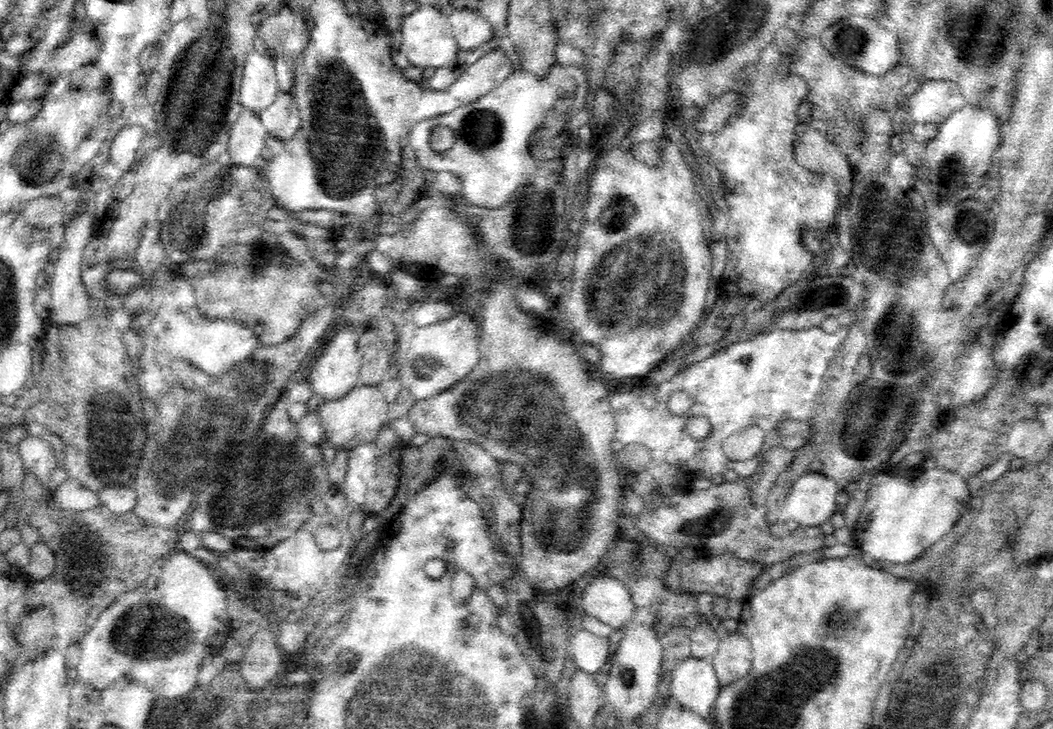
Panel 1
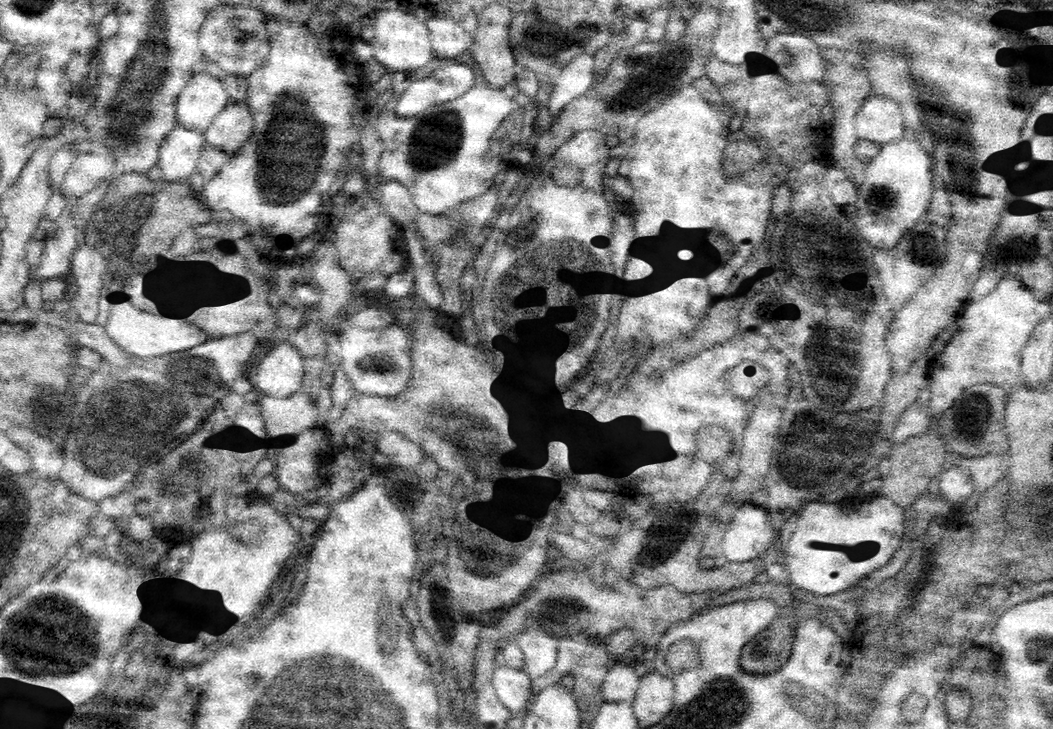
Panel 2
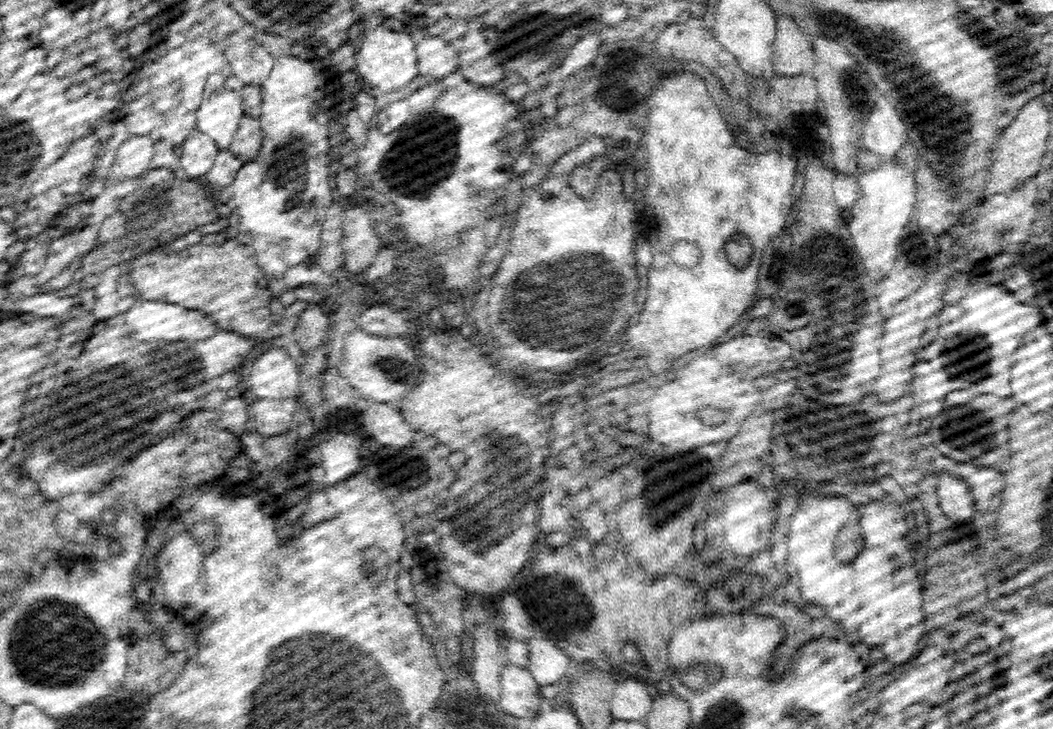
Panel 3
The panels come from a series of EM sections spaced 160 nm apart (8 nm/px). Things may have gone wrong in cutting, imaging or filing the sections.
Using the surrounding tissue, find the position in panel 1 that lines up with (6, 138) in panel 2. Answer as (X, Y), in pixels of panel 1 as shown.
(80, 118)

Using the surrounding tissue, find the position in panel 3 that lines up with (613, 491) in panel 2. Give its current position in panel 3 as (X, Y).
(606, 450)

